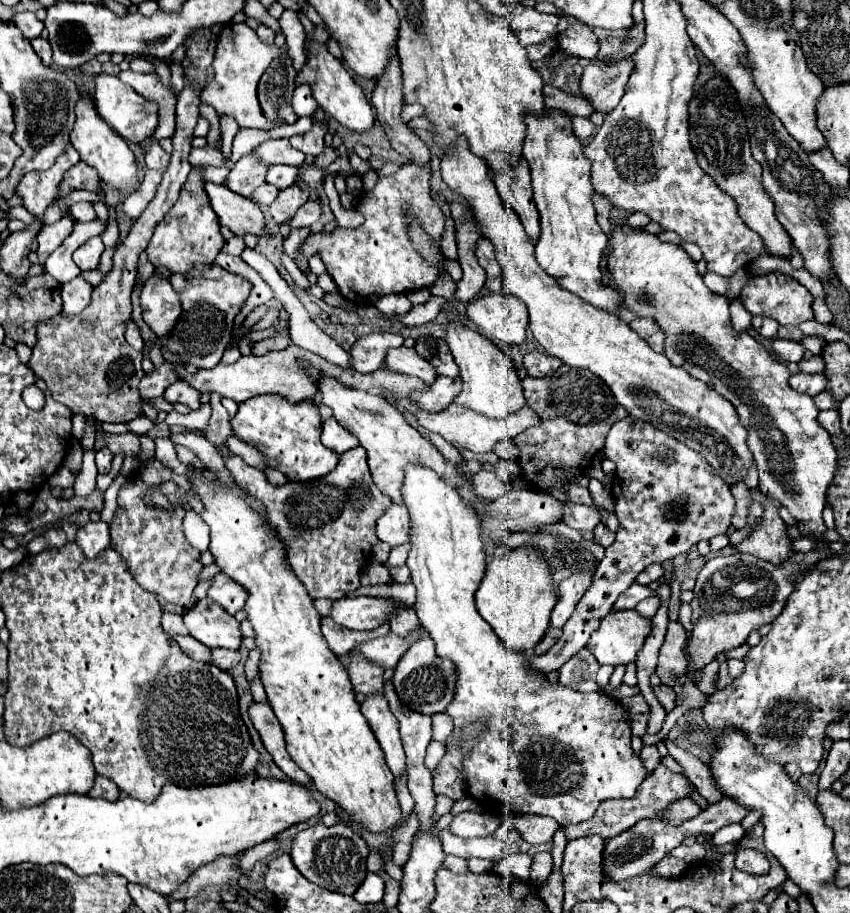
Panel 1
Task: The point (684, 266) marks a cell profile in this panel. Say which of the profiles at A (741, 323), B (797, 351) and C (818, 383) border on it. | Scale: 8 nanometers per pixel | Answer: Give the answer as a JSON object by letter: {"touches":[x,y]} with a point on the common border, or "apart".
{"A":{"touches":[731,322]},"B":{"touches":[777,358]},"C":{"touches":[794,389]}}

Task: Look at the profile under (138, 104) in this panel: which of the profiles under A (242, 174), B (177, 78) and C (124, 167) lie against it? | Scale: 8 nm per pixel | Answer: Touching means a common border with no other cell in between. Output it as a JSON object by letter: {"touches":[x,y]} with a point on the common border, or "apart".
{"A":"apart","B":"apart","C":{"touches":[106,121]}}

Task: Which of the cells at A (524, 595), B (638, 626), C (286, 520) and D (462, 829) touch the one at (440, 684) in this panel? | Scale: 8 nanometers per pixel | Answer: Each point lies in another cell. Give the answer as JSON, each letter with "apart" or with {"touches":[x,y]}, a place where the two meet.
{"A":"apart","B":"apart","C":"apart","D":"apart"}

